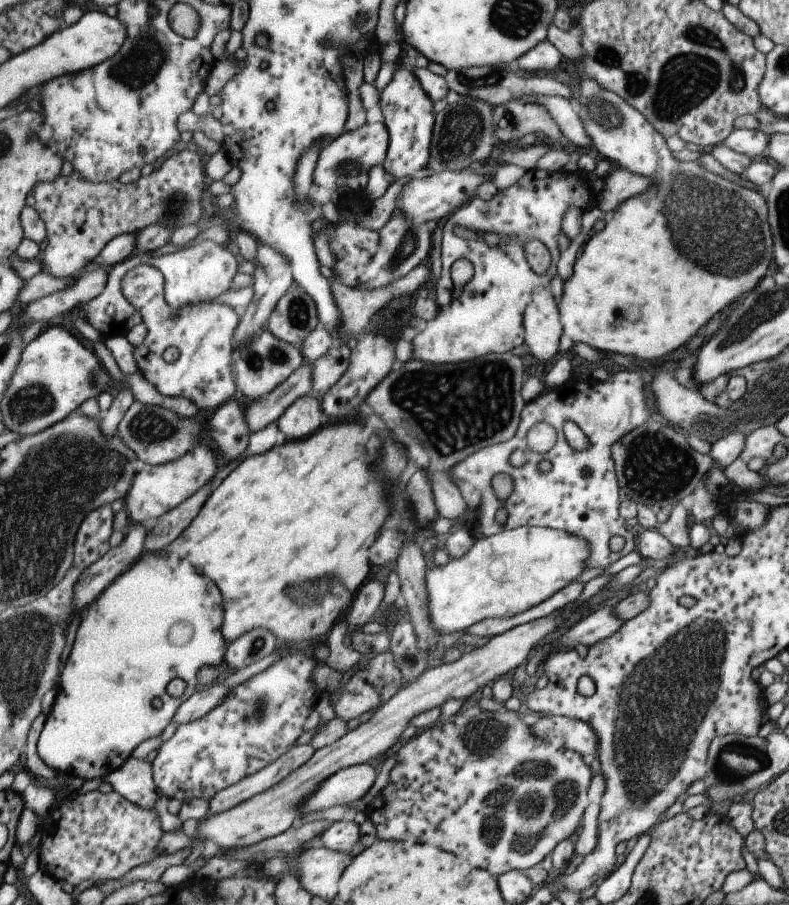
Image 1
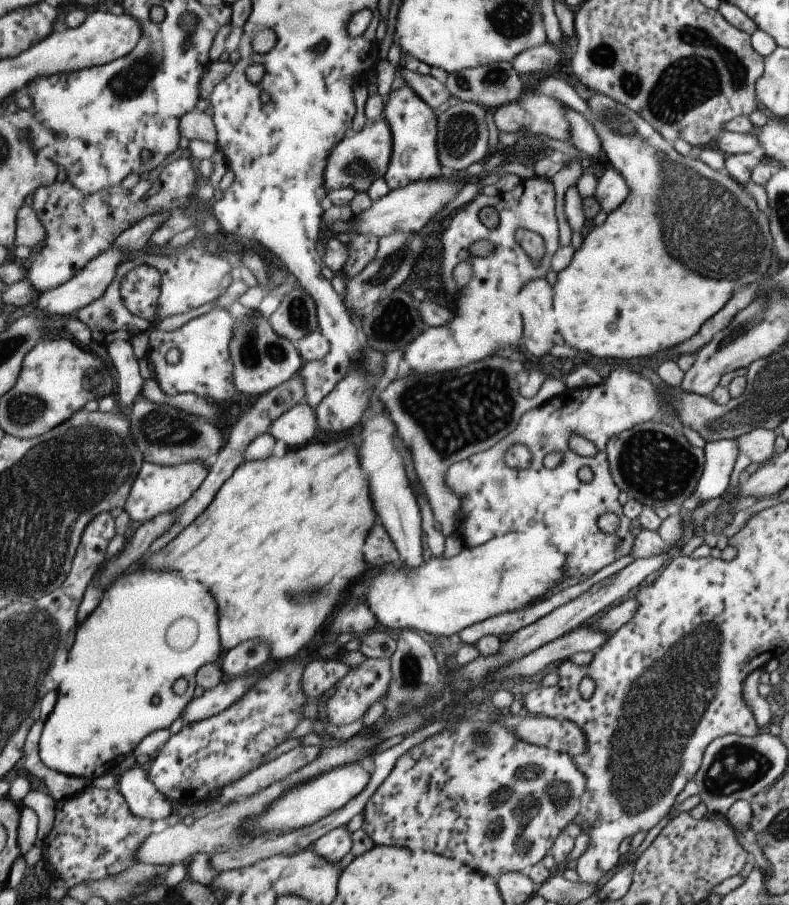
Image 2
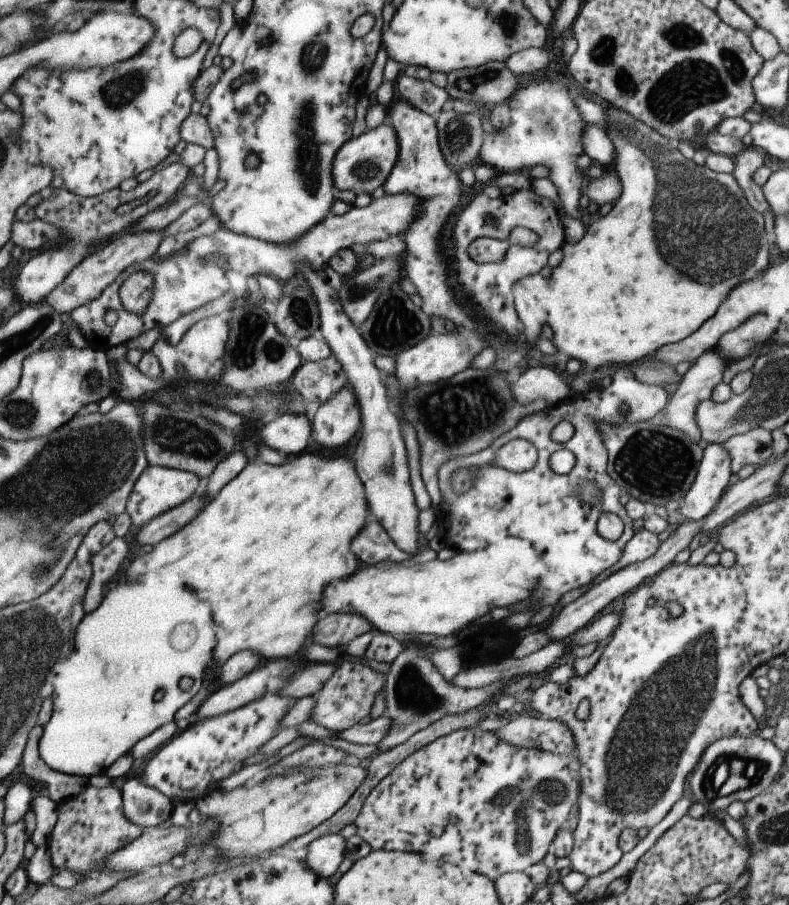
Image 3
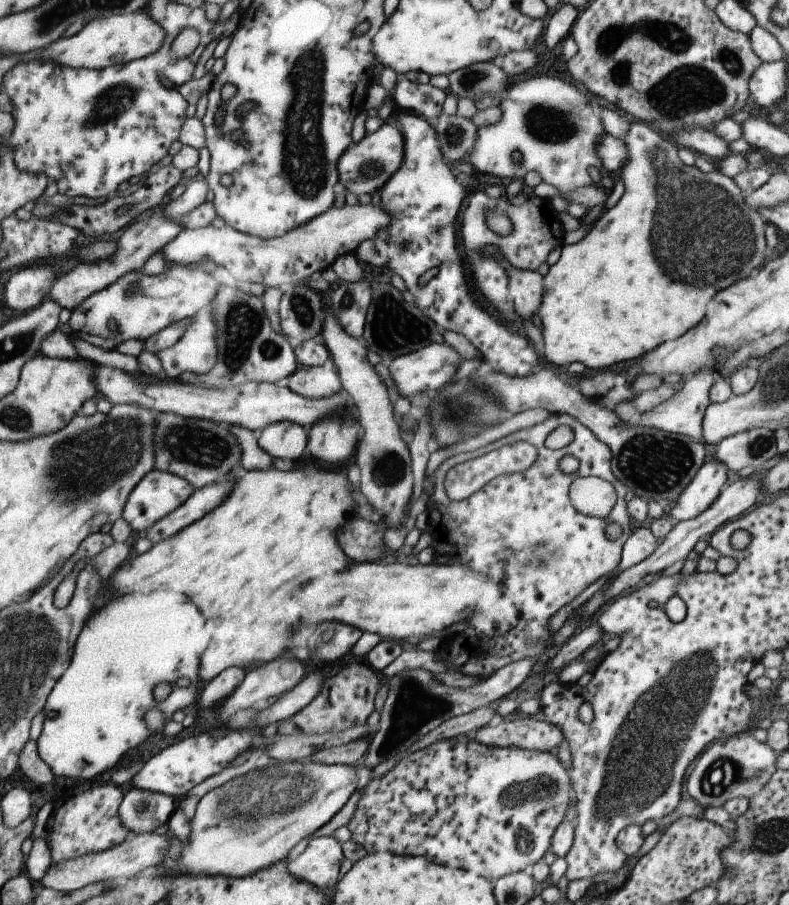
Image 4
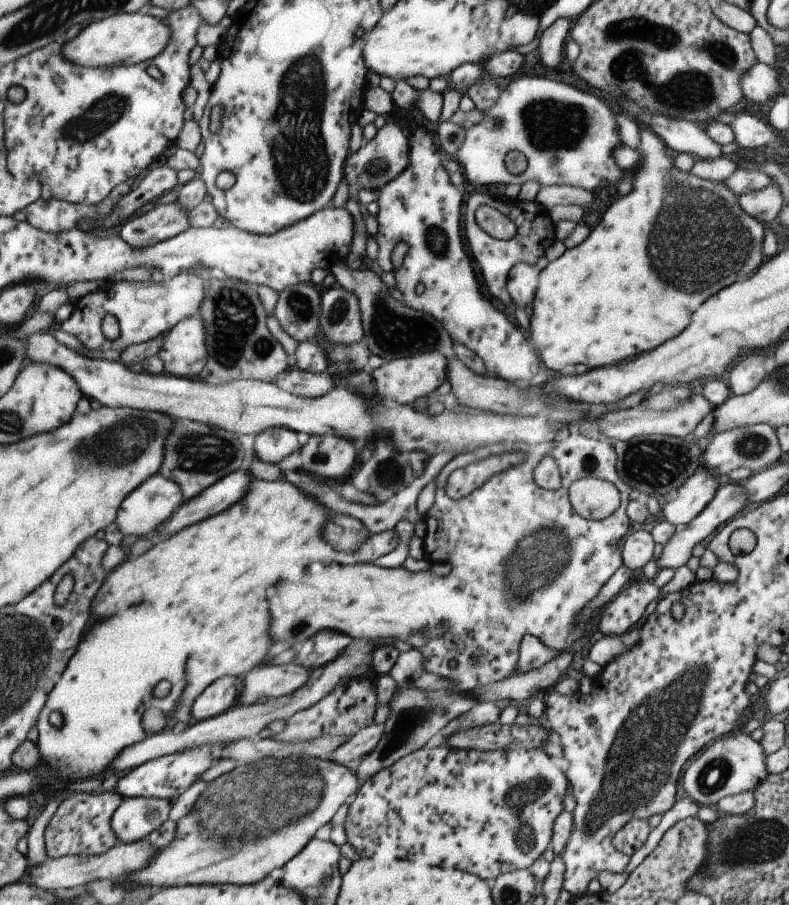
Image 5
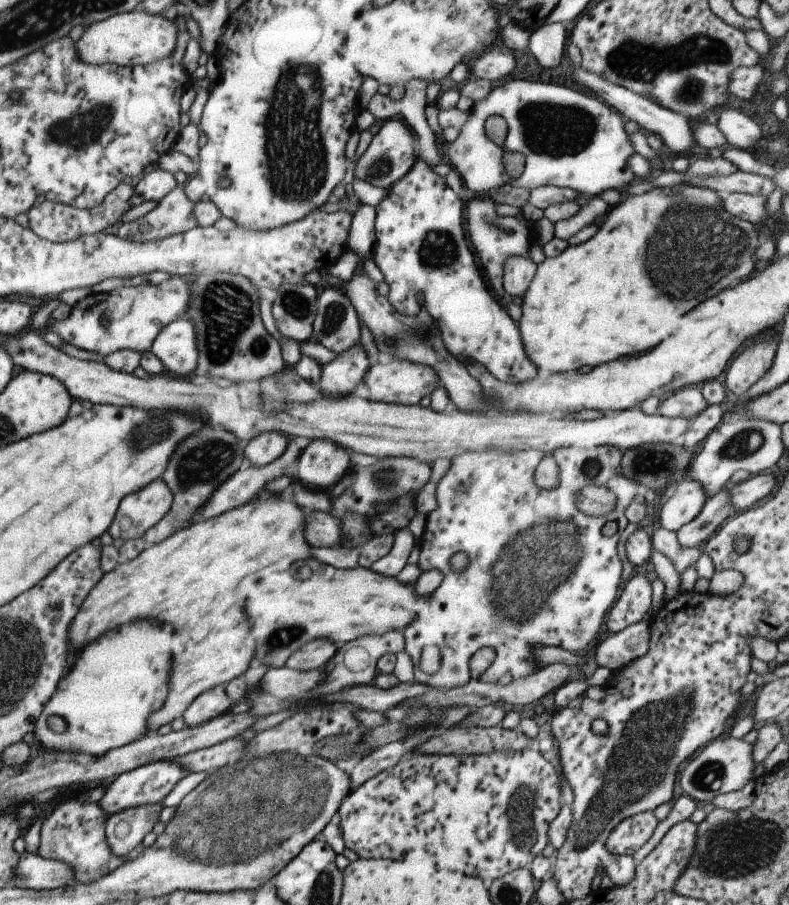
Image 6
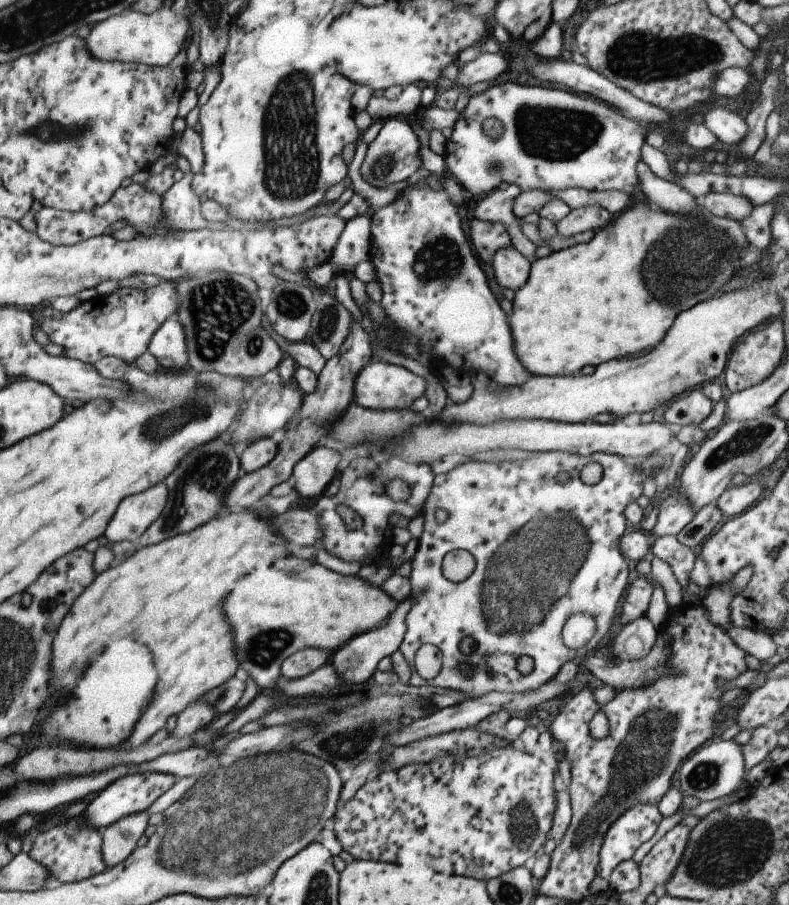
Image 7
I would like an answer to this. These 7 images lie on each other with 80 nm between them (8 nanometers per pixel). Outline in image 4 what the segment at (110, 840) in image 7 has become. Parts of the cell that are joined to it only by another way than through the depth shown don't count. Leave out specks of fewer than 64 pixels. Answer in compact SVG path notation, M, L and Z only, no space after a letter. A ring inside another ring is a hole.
M131 787L120 806L120 817L131 835L150 833L171 820L178 808L177 802L160 792Z

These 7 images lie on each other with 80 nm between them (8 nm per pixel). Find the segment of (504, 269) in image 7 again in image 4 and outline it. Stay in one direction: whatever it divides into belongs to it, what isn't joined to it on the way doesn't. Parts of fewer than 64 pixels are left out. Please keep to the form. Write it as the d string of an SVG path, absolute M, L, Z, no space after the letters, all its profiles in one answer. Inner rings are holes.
M511 270L511 294L515 294L515 310L519 310L519 318L530 321L531 316L537 314L543 293L542 276L538 271Z

